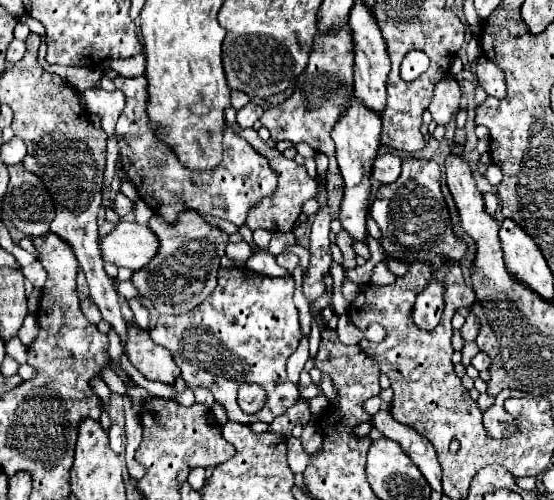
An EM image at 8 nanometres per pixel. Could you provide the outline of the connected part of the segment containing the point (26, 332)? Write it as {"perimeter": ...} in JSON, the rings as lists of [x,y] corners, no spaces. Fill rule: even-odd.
{"perimeter":[[[27,314],[25,322],[23,322],[21,330],[19,330],[21,342],[23,342],[25,346],[29,346],[29,344],[37,338],[37,330],[39,330],[39,326],[37,326],[37,316],[35,316],[35,314]]]}

